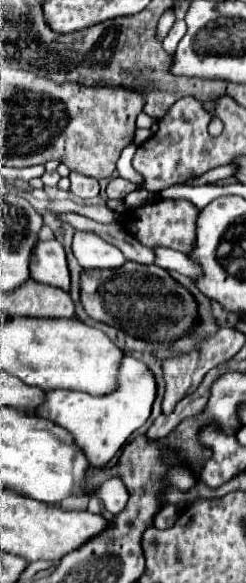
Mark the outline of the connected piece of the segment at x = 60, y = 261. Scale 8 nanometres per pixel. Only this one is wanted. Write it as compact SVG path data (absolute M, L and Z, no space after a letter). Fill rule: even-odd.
M39 241L31 261L31 277L37 283L53 285L69 291L71 277L67 267L67 255L59 241Z

